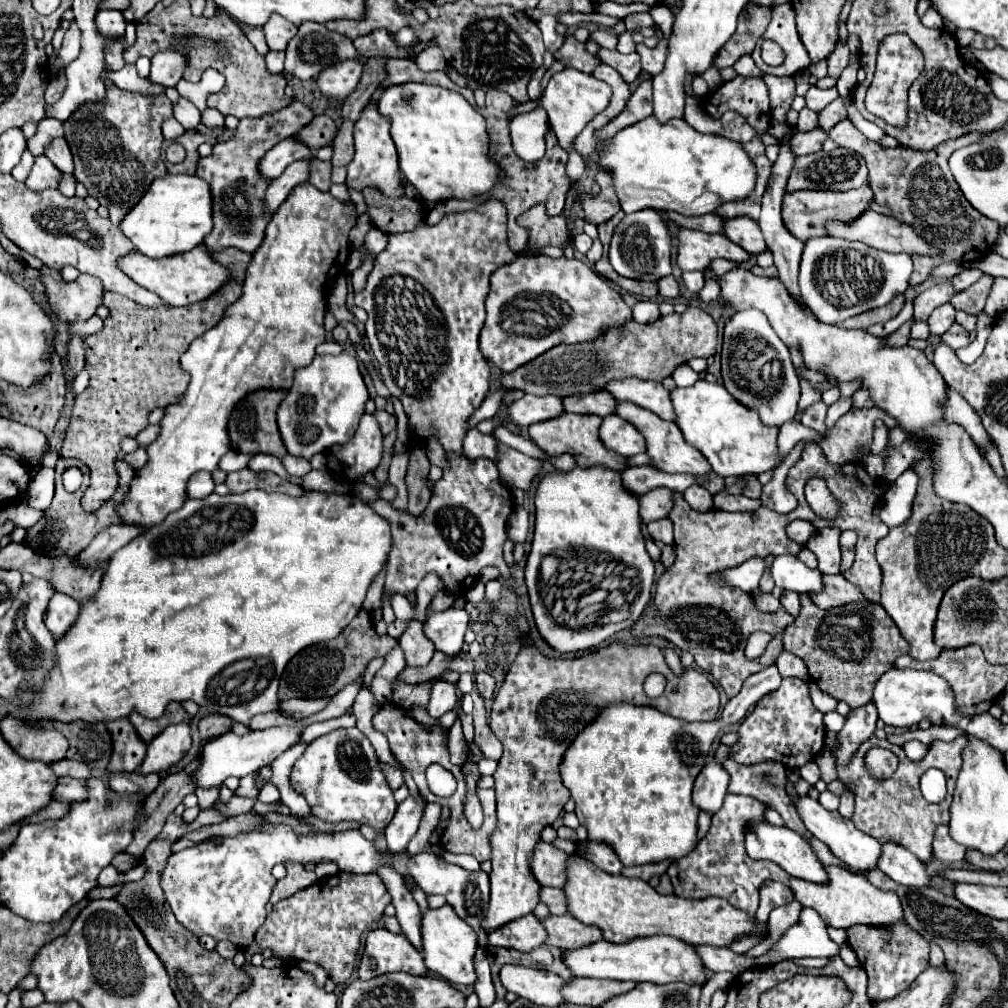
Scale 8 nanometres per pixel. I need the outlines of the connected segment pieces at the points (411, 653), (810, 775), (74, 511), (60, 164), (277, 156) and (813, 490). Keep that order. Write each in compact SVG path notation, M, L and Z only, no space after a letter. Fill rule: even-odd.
M412 621L398 641L406 655L406 665L422 667L422 665L430 663L430 659L434 655L434 645L430 645L430 641L426 641L426 637L422 633L422 623Z
M812 761L810 765L804 765L802 769L800 769L800 777L802 779L806 779L810 785L816 785L816 781L820 779L820 769L818 769L818 765Z
M60 457L58 463L56 463L56 495L54 495L54 501L52 501L50 509L46 511L44 519L42 519L40 523L36 523L34 527L28 529L28 537L26 537L24 543L30 545L30 547L32 547L34 551L38 551L38 553L46 553L46 555L70 555L70 557L76 557L76 553L80 553L80 551L84 549L86 539L92 541L92 537L98 535L98 529L106 529L108 525L120 523L120 515L116 513L116 507L122 503L126 491L130 489L130 483L132 483L136 471L134 471L126 461L116 461L116 469L118 469L118 473L120 473L120 489L116 491L114 501L108 501L98 513L86 513L86 511L80 507L80 499L82 499L84 491L90 487L90 471L86 469L86 465L82 465L82 463L76 461L76 459L64 459L64 457ZM68 467L78 467L78 469L84 473L84 481L82 481L80 489L74 491L74 493L68 493L68 491L64 489L64 485L62 485L62 473L64 473ZM32 533L54 533L54 539L66 539L66 549L36 547L36 545L32 543Z
M64 137L52 139L52 141L46 145L44 155L46 155L46 157L52 161L52 165L54 165L56 169L60 169L62 173L72 173L72 171L74 171L72 153L70 153Z
M284 139L264 155L264 159L260 161L260 173L264 177L274 179L282 175L290 163L300 159L312 159L312 157L314 157L312 151L298 139Z
M814 475L814 477L808 479L808 483L806 483L806 499L808 499L810 507L814 509L814 513L818 513L820 517L832 519L836 515L836 511L838 511L838 501L828 491L826 479L820 477L820 475Z

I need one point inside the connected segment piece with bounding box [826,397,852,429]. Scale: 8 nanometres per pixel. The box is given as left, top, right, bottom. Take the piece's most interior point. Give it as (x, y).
(843, 406)

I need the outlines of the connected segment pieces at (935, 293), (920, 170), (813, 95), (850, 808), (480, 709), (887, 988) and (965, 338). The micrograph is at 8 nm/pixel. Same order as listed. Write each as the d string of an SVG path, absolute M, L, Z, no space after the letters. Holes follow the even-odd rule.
M942 281L942 283L938 283L938 285L934 285L934 287L926 289L926 291L922 291L916 297L916 301L914 301L914 319L916 321L926 321L930 317L930 313L936 307L948 303L954 293L956 291L954 291L952 283L948 283L948 281Z
M848 119L836 123L828 131L828 135L838 145L852 149L860 157L864 157L864 161L868 163L868 171L870 171L868 185L874 189L874 199L878 205L890 207L894 217L900 221L906 221L908 225L916 223L914 227L918 229L918 233L922 233L928 239L932 237L930 239L932 243L946 247L942 257L912 257L914 273L910 277L910 285L922 283L930 275L930 271L944 261L952 261L952 259L974 261L974 259L980 259L980 257L986 257L988 253L992 253L994 241L996 241L998 229L1000 229L998 223L982 217L966 201L966 197L962 195L958 183L954 181L954 177L948 169L950 155L956 149L978 141L982 135L970 135L970 137L960 137L958 141L946 141L946 145L938 145L938 149L932 149L930 153L910 153L910 149L898 149L898 147L882 149L878 143L872 143L866 137L862 137L862 133L858 133L858 129ZM936 203L940 205L940 211L938 211L938 207L932 207ZM962 243L966 243L966 245L960 247Z
M810 87L810 91L806 93L806 107L820 113L826 105L830 105L834 99L838 99L838 91L836 87L832 89L818 89L818 87Z
M846 789L844 795L840 797L840 809L838 809L838 813L842 817L846 817L846 819L852 817L852 813L854 813L854 793L850 789Z
M472 691L470 695L474 702L474 711L472 711L472 717L474 717L474 729L476 729L474 743L482 749L484 757L498 761L498 759L502 757L502 743L500 743L498 737L488 729L488 719L486 719L484 699L478 695L477 691Z
M902 923L894 929L866 929L866 925L854 925L846 929L848 933L848 945L854 949L860 967L868 973L868 997L872 1001L892 999L900 995L904 989L908 989L916 977L926 971L928 965L928 941L922 941L918 933L912 933L912 929Z
M954 323L954 325L950 327L950 331L946 331L946 333L942 335L942 343L946 343L946 345L952 347L952 349L958 349L958 347L962 347L962 345L970 345L970 343L974 341L974 337L976 337L976 331L966 331L966 329L962 329L958 323Z

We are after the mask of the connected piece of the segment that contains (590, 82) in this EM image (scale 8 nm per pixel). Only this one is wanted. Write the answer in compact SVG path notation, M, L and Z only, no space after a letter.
M562 69L560 73L554 73L540 103L542 107L546 109L548 113L548 121L550 121L550 127L558 139L558 145L568 151L568 175L572 181L580 179L582 173L584 173L584 161L582 157L574 151L574 137L598 115L602 113L608 103L610 103L610 97L612 97L612 89L604 83L604 81L598 81L594 79L592 75L586 75L586 73L578 73L578 69Z

